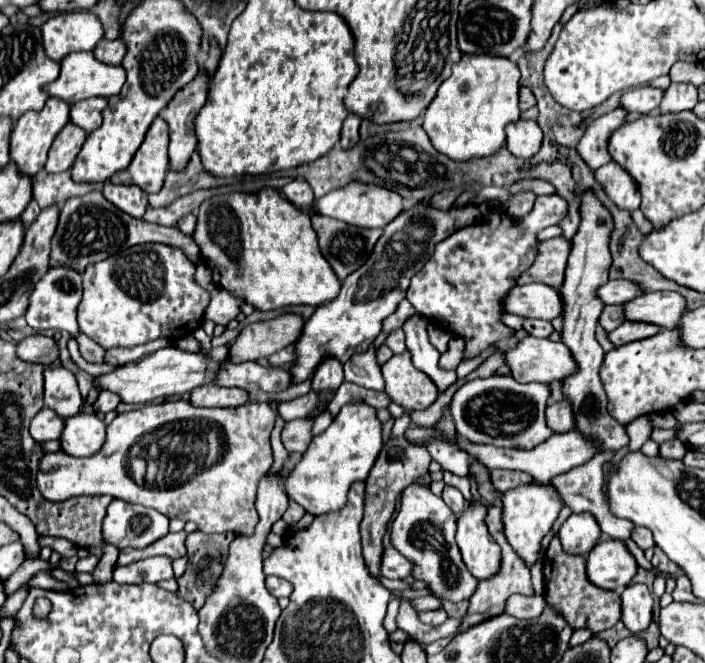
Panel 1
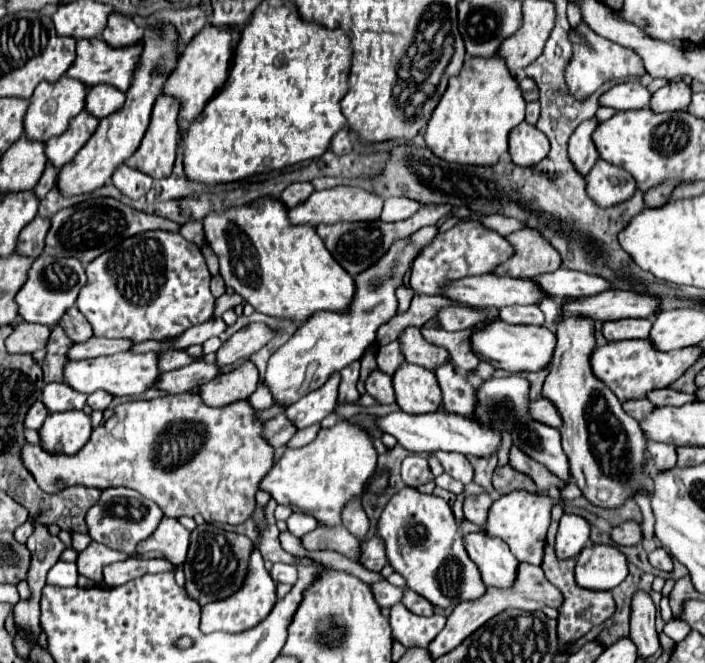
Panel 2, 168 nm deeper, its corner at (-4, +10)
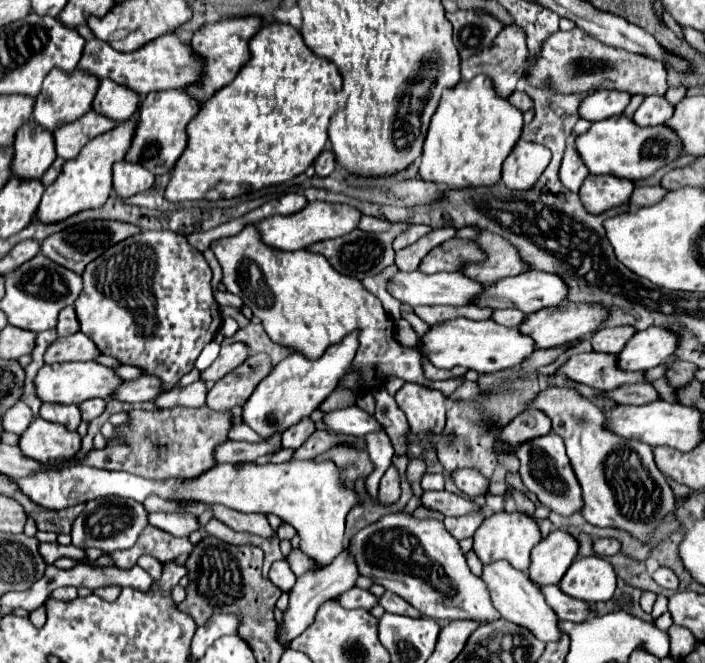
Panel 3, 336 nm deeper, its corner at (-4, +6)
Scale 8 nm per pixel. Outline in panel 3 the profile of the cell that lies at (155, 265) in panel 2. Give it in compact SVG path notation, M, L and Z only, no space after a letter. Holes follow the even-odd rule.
M139 232L107 248L93 264L87 264L81 278L83 292L75 302L79 330L101 348L101 354L117 358L119 364L137 366L145 376L159 378L161 392L173 390L179 380L193 370L197 356L221 328L223 318L213 298L211 268L203 254L177 232Z

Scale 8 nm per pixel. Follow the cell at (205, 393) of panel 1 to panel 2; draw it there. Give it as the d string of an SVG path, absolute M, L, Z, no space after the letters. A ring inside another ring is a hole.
M245 362L243 366L217 376L211 382L199 386L199 396L209 406L225 406L237 400L249 398L259 384L259 372L253 362Z

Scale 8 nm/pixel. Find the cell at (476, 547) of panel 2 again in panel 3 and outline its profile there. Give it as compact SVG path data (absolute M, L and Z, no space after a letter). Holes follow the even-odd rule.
M499 560L499 562L493 562L493 564L485 566L481 578L483 578L483 582L487 584L487 588L491 592L493 606L497 608L497 612L505 620L509 620L509 622L513 622L517 626L527 628L529 632L533 632L533 636L537 636L545 644L557 642L561 638L563 632L559 630L557 614L551 610L551 606L545 602L545 596L541 594L541 590L529 580L529 576L525 572L515 570L505 560Z

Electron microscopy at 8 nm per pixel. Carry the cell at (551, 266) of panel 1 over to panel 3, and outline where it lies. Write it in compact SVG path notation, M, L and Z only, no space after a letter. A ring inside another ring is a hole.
M481 232L477 238L473 238L473 242L485 252L487 258L481 264L465 264L465 268L461 268L461 272L467 278L477 280L479 284L495 284L507 276L517 276L527 270L523 260L519 258L517 250L501 236L497 236L493 232ZM481 276L483 276L483 280L481 280ZM491 276L497 276L497 278L493 280Z

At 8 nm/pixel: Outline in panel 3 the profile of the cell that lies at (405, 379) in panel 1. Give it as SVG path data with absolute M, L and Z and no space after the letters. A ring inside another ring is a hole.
M407 382L395 394L395 402L405 412L413 434L419 436L425 432L433 432L435 436L439 436L443 432L447 398L439 390Z

